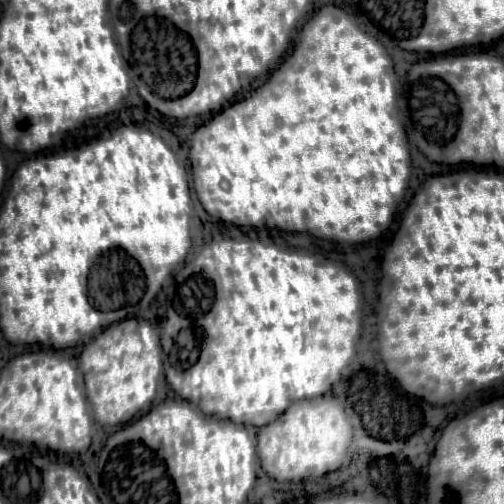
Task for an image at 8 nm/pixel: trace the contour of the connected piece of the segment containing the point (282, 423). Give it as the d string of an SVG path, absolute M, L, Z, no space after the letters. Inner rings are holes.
M331 395L313 401L293 403L277 421L259 429L257 455L263 471L277 481L299 483L303 479L319 479L343 465L353 429L343 405Z

